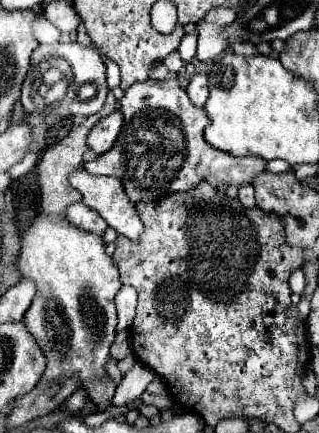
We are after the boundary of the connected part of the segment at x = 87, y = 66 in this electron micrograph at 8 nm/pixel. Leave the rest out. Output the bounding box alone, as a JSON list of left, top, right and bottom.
[22,43,106,117]

